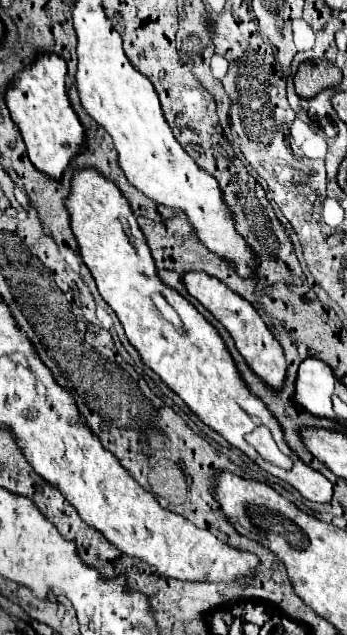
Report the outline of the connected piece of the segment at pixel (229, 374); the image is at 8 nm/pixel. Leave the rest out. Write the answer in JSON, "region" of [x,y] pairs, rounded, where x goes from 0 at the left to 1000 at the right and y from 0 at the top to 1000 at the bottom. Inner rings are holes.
{"region":[[[274,266],[222,269],[205,285],[193,329],[205,332],[205,361],[222,373],[233,405],[256,420],[297,474],[337,493],[372,540],[401,553],[412,572],[435,578],[591,669],[625,679],[654,698],[700,710],[752,739],[827,757],[890,789],[954,789],[954,761],[919,742],[879,732],[839,710],[793,654],[741,622],[718,616],[631,521],[527,465],[516,465],[504,455],[481,452],[458,439],[424,380],[389,348],[372,320],[360,317],[337,291],[291,279]],[[435,465],[464,465],[516,493],[527,518],[510,518],[447,483]],[[752,669],[764,669],[787,682],[787,691],[804,701],[804,707],[844,723],[844,735],[833,742],[769,732],[741,713],[741,707],[706,694],[706,685]]]}

